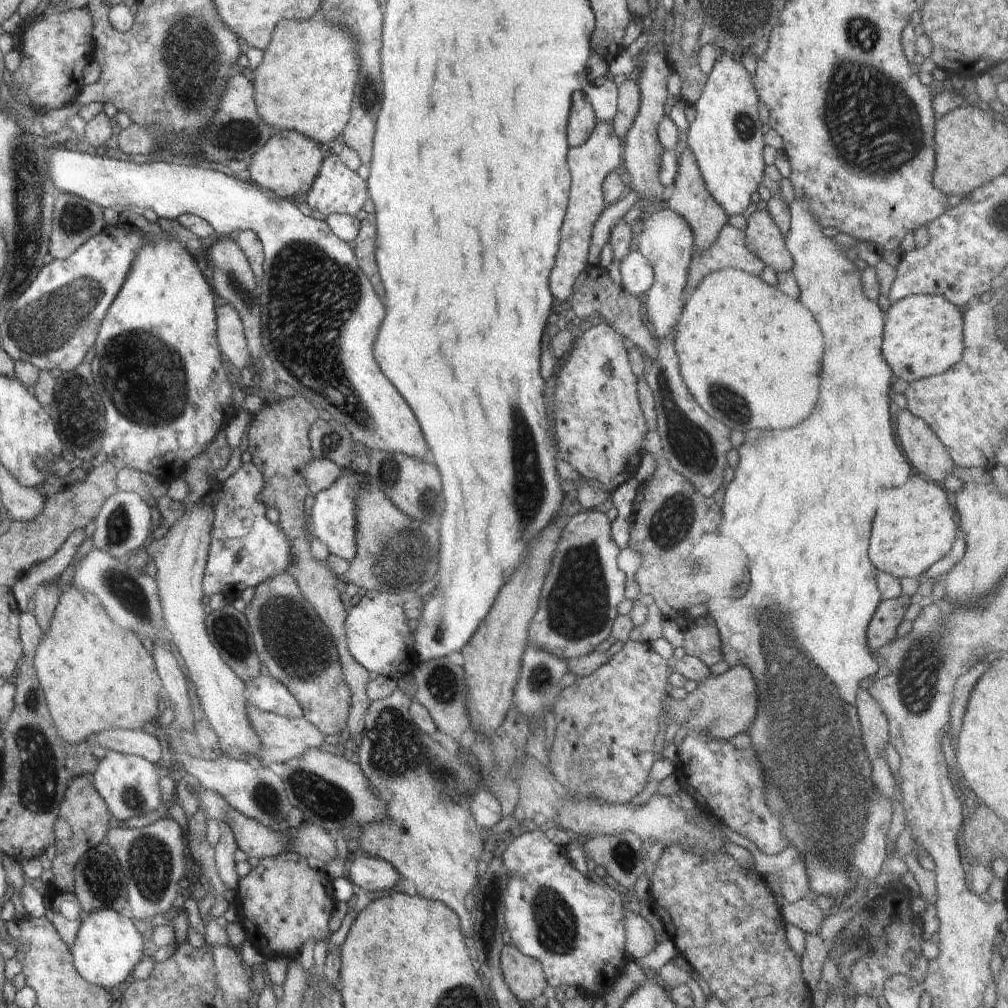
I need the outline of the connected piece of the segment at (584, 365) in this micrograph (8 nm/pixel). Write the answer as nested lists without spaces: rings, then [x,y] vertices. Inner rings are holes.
[[[605,321],[584,330],[576,346],[556,376],[554,388],[554,426],[557,458],[568,462],[580,476],[598,480],[610,493],[621,484],[635,478],[644,453],[644,438],[649,428],[637,395],[637,378],[628,360],[627,341]]]

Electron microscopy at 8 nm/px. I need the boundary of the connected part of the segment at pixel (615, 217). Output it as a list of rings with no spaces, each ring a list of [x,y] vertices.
[[[628,185],[624,196],[618,202],[605,207],[593,226],[592,240],[587,258],[588,265],[600,265],[602,249],[610,242],[612,230],[617,225],[619,219],[622,219],[639,199],[638,192],[634,192],[634,188]]]

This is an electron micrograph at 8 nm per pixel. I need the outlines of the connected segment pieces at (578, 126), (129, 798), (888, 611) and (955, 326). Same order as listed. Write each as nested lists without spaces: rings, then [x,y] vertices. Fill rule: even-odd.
[[[580,90],[574,92],[570,122],[568,122],[568,146],[577,147],[584,144],[590,138],[597,122],[590,101]]]
[[[107,751],[104,758],[99,760],[97,770],[92,774],[91,779],[109,805],[117,824],[160,808],[163,800],[158,781],[161,777],[156,770],[153,762],[140,755]]]
[[[902,593],[898,598],[880,601],[866,630],[866,644],[872,654],[896,638],[898,626],[911,605],[911,596]]]
[[[912,295],[892,303],[883,330],[882,356],[894,379],[914,382],[952,368],[964,352],[963,314],[938,295]]]

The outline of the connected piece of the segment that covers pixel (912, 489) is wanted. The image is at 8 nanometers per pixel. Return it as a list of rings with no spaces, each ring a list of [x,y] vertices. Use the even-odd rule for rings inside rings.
[[[913,471],[902,488],[882,488],[878,492],[878,512],[872,526],[868,554],[878,572],[900,578],[919,579],[938,560],[942,560],[958,534],[956,514],[944,486]]]

